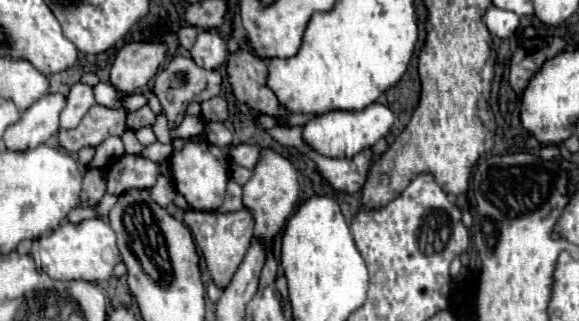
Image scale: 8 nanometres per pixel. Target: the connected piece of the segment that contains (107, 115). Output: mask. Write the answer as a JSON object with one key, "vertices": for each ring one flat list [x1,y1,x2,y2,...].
{"vertices":[[96,104,82,118,78,128,60,130,58,142,64,150,76,154,84,146,98,146,108,136,122,136,124,130,126,130,126,112,124,110,118,110,118,114,116,114,110,108]]}

